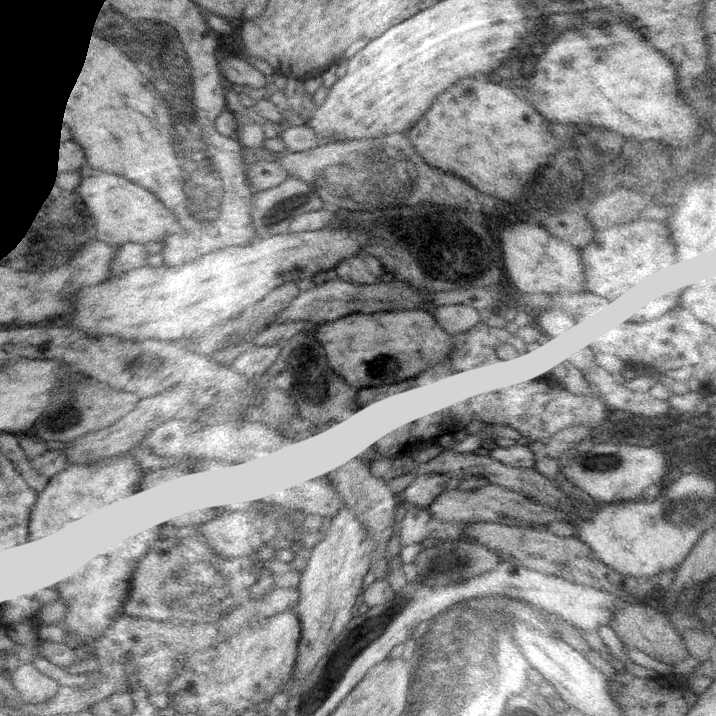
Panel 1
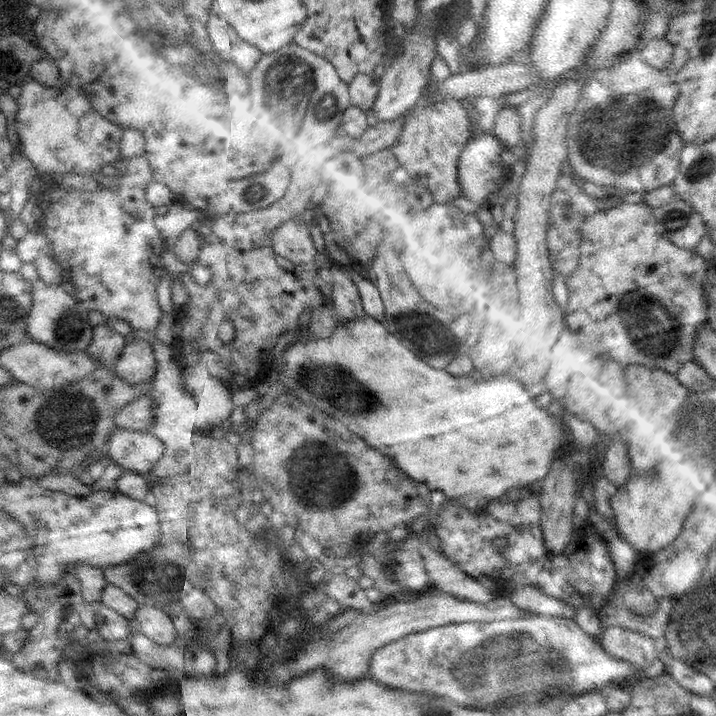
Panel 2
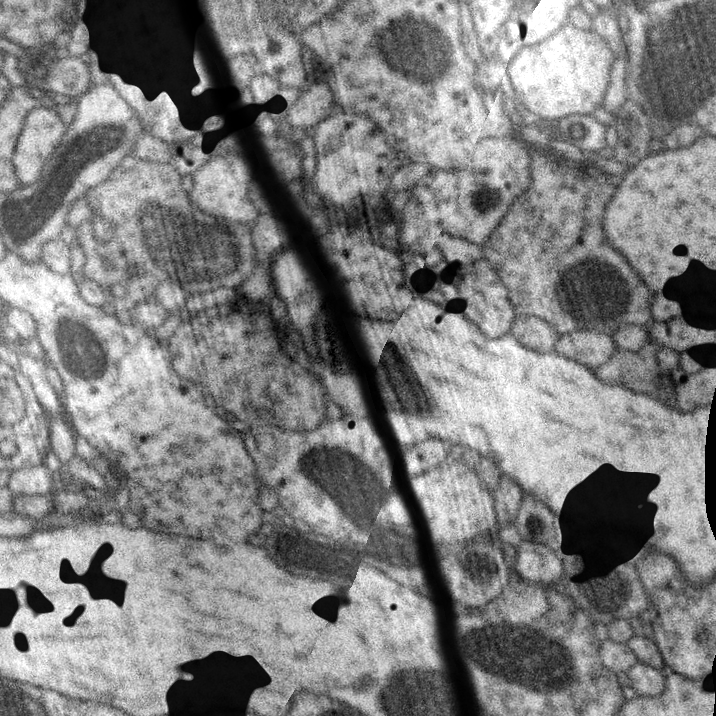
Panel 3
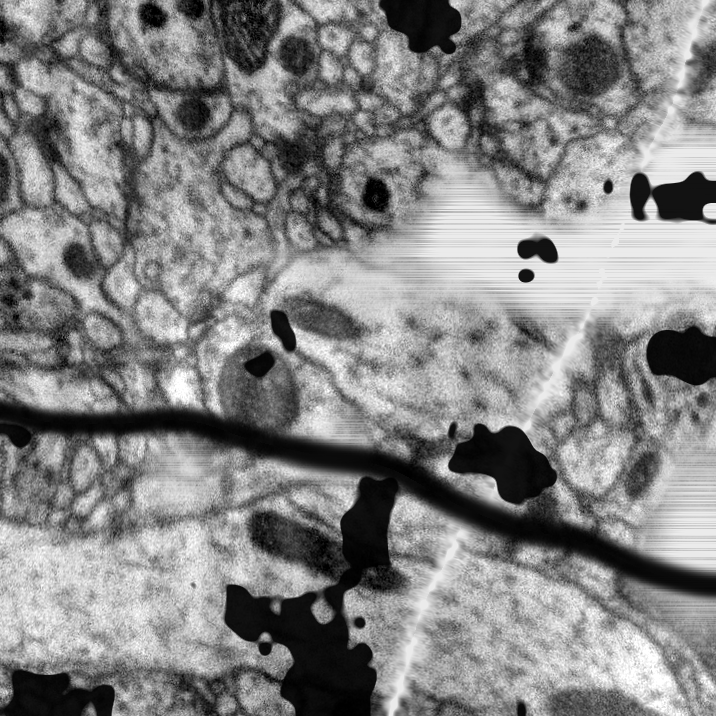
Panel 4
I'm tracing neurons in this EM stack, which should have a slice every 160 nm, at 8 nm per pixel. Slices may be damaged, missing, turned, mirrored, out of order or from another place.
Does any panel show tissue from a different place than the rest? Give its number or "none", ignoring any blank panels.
1

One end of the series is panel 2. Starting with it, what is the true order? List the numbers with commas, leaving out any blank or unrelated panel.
2, 4, 3

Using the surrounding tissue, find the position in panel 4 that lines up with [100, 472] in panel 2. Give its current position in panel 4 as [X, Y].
[78, 352]

